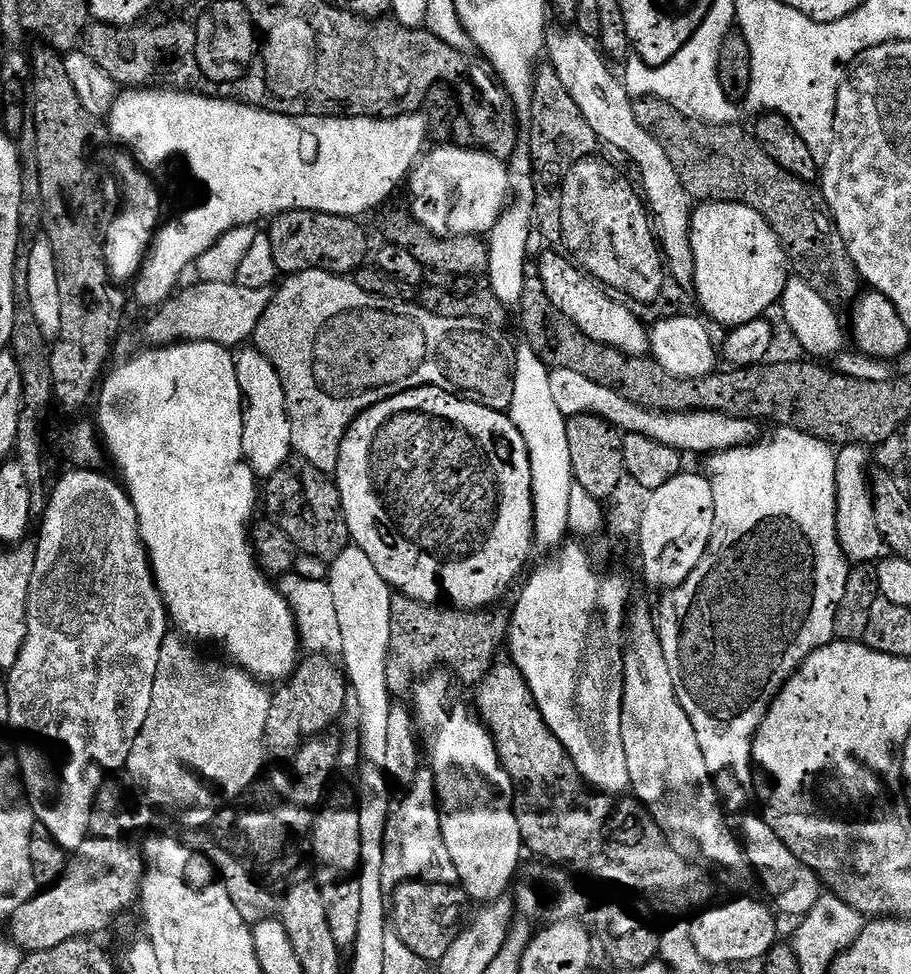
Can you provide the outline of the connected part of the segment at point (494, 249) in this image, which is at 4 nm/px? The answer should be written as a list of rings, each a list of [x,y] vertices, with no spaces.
[[[524,150],[517,151],[512,157],[510,161],[512,187],[515,195],[520,195],[520,201],[517,204],[515,201],[504,211],[486,240],[490,254],[486,273],[487,287],[505,306],[512,306],[516,303],[519,305],[525,299],[523,298],[524,271],[528,268],[528,239],[532,236],[532,208],[528,205],[532,200],[532,172],[534,176],[534,164],[532,168],[532,163],[534,163],[533,157]]]

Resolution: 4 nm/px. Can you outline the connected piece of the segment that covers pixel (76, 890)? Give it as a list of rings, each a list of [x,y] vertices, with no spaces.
[[[90,838],[82,842],[79,850],[71,853],[68,869],[61,874],[55,884],[37,891],[12,915],[10,921],[10,939],[17,948],[25,953],[54,950],[54,946],[62,946],[70,938],[87,936],[99,937],[99,932],[104,932],[111,926],[119,912],[124,912],[128,907],[137,903],[140,895],[140,883],[144,881],[146,865],[139,847],[131,848],[124,840],[97,840]]]

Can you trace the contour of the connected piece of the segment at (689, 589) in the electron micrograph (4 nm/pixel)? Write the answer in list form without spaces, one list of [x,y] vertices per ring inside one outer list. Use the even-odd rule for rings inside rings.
[[[791,426],[775,429],[772,440],[765,444],[752,442],[747,446],[731,448],[726,454],[728,460],[728,505],[717,507],[716,525],[712,531],[712,541],[708,543],[706,554],[692,573],[679,588],[671,589],[668,596],[658,604],[658,631],[662,650],[666,654],[666,666],[670,666],[670,675],[674,678],[674,694],[682,702],[682,710],[698,734],[698,746],[702,746],[702,758],[706,758],[706,770],[710,770],[712,781],[716,783],[721,801],[729,809],[740,808],[752,796],[752,743],[760,723],[766,718],[772,699],[784,689],[784,683],[804,665],[804,659],[814,654],[822,646],[833,643],[836,635],[836,607],[842,602],[846,590],[850,561],[840,545],[838,526],[836,525],[836,456],[837,449],[827,440],[809,436]]]

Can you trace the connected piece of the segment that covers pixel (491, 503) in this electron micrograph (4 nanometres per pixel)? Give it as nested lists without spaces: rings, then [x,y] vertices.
[[[427,386],[423,388],[411,388],[408,392],[400,392],[396,396],[391,396],[382,402],[378,402],[374,406],[370,406],[365,412],[361,412],[360,417],[351,424],[342,438],[340,453],[338,454],[338,466],[334,473],[334,479],[336,482],[336,489],[340,491],[340,501],[342,502],[344,517],[348,523],[348,535],[351,543],[355,545],[355,547],[362,549],[366,554],[366,558],[370,558],[370,562],[374,562],[378,574],[382,574],[382,578],[387,582],[389,588],[395,590],[399,595],[410,597],[411,600],[417,600],[423,604],[434,605],[447,602],[449,605],[465,610],[475,610],[495,605],[507,594],[508,587],[510,587],[520,575],[522,575],[521,577],[525,575],[524,567],[527,566],[528,559],[532,556],[532,548],[535,549],[537,547],[535,502],[532,497],[532,467],[530,466],[530,454],[526,446],[526,438],[522,438],[518,426],[514,426],[512,417],[509,416],[507,412],[490,410],[486,406],[476,404],[472,400],[465,400],[463,396],[457,396],[454,392],[443,392],[440,388],[429,388]]]

